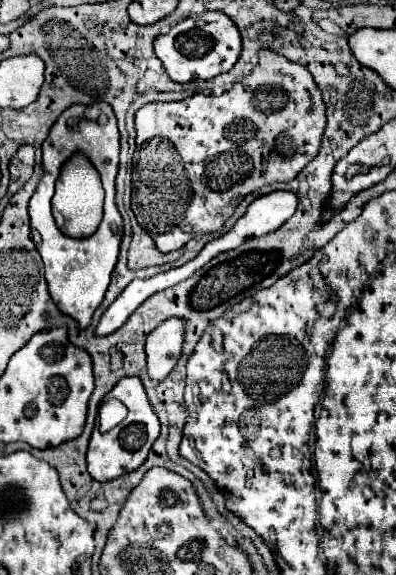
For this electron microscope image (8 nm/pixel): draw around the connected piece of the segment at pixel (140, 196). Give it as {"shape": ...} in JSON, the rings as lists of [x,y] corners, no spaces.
{"shape":[[[261,50],[259,52],[259,62],[257,66],[251,70],[251,74],[247,74],[241,82],[233,84],[233,88],[229,92],[223,92],[221,96],[205,96],[205,94],[193,94],[185,100],[179,102],[149,102],[143,108],[137,110],[135,114],[135,128],[137,128],[137,150],[133,154],[133,164],[163,164],[163,160],[179,160],[183,162],[183,168],[187,170],[187,178],[191,182],[191,200],[189,206],[179,206],[173,214],[163,214],[163,184],[181,184],[181,164],[163,164],[163,168],[133,168],[133,196],[131,196],[131,208],[135,212],[137,222],[147,230],[147,234],[153,238],[155,246],[161,252],[171,252],[171,250],[179,250],[183,248],[193,236],[203,234],[203,232],[217,232],[221,230],[221,226],[229,220],[229,216],[235,212],[237,204],[249,194],[259,190],[263,184],[275,184],[275,182],[289,182],[293,180],[319,152],[321,148],[321,138],[325,132],[325,104],[323,104],[323,94],[319,92],[319,86],[315,84],[313,76],[309,74],[309,70],[305,66],[299,66],[287,58],[283,58],[281,54],[275,54],[271,50]]]}

